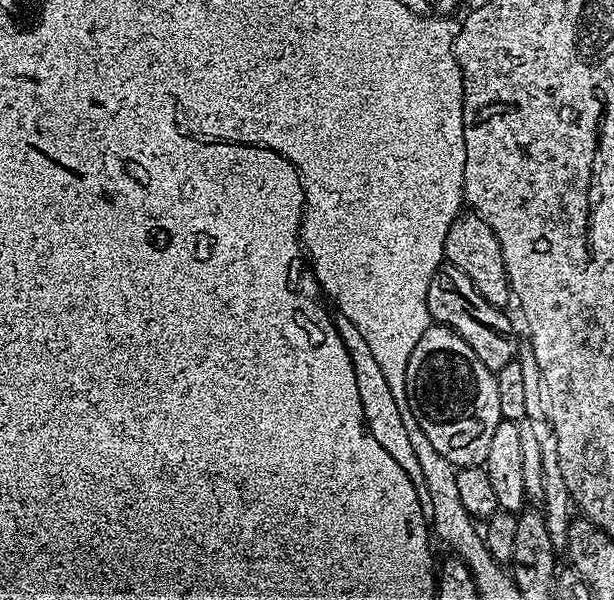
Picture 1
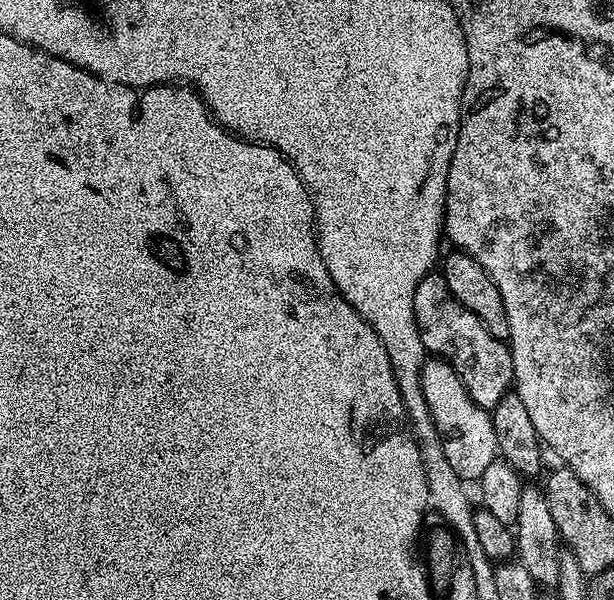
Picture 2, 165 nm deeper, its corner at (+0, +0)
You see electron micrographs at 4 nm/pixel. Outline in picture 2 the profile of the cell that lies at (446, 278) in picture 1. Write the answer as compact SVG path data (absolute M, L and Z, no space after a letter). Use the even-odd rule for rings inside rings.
M429 271L418 282L418 290L412 291L412 318L418 334L422 338L425 353L441 360L447 360L462 378L462 386L474 398L480 408L492 409L502 402L502 398L513 387L512 350L505 341L494 338L486 326L462 302L450 294L443 275L439 271Z

